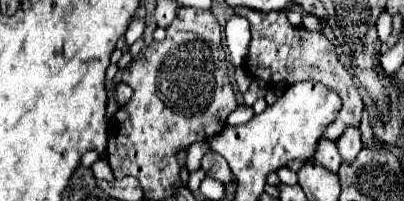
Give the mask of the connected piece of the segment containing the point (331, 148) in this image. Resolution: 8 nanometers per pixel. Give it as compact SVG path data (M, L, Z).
M321 139L321 141L319 141L315 159L319 159L321 165L323 165L325 169L329 169L331 173L337 173L339 167L341 167L341 157L339 157L336 143L329 141L329 139Z

